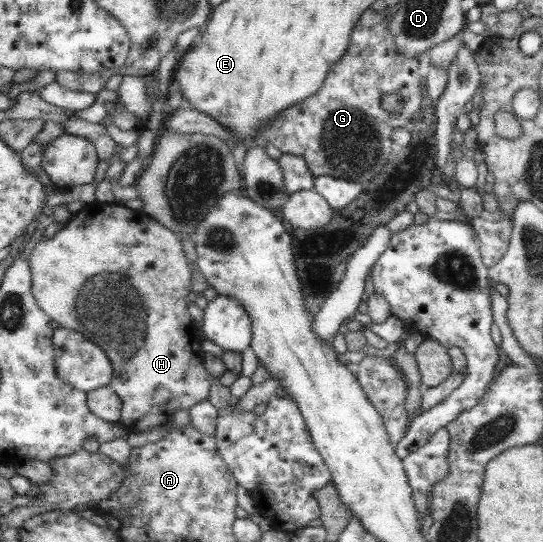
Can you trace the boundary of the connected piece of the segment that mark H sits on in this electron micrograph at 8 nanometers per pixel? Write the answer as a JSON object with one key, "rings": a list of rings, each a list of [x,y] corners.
{"rings":[[[114,199],[106,203],[95,201],[85,204],[51,239],[41,240],[37,244],[37,248],[31,253],[31,271],[33,276],[32,290],[34,291],[35,299],[38,300],[38,306],[46,314],[49,314],[59,326],[77,330],[88,339],[98,343],[111,359],[115,374],[110,387],[122,398],[123,410],[120,422],[122,422],[122,426],[128,433],[134,431],[147,432],[157,426],[165,427],[172,420],[175,412],[190,410],[198,402],[208,400],[211,388],[217,378],[214,378],[203,364],[206,357],[206,352],[203,352],[203,348],[201,348],[201,334],[203,330],[200,326],[197,326],[195,320],[189,314],[187,296],[194,292],[193,284],[191,284],[191,264],[189,264],[187,256],[185,256],[180,235],[167,229],[158,220],[151,218],[143,208],[129,209],[120,202],[116,203]]]}

